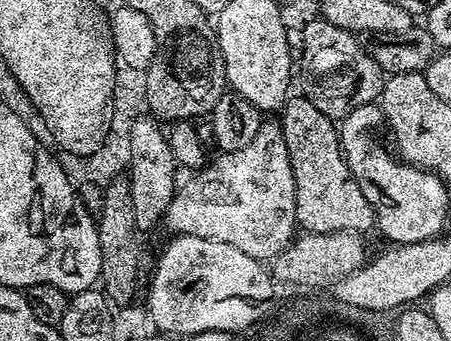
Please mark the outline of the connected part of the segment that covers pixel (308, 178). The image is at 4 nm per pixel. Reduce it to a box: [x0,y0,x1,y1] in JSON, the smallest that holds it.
[280,96,374,234]

